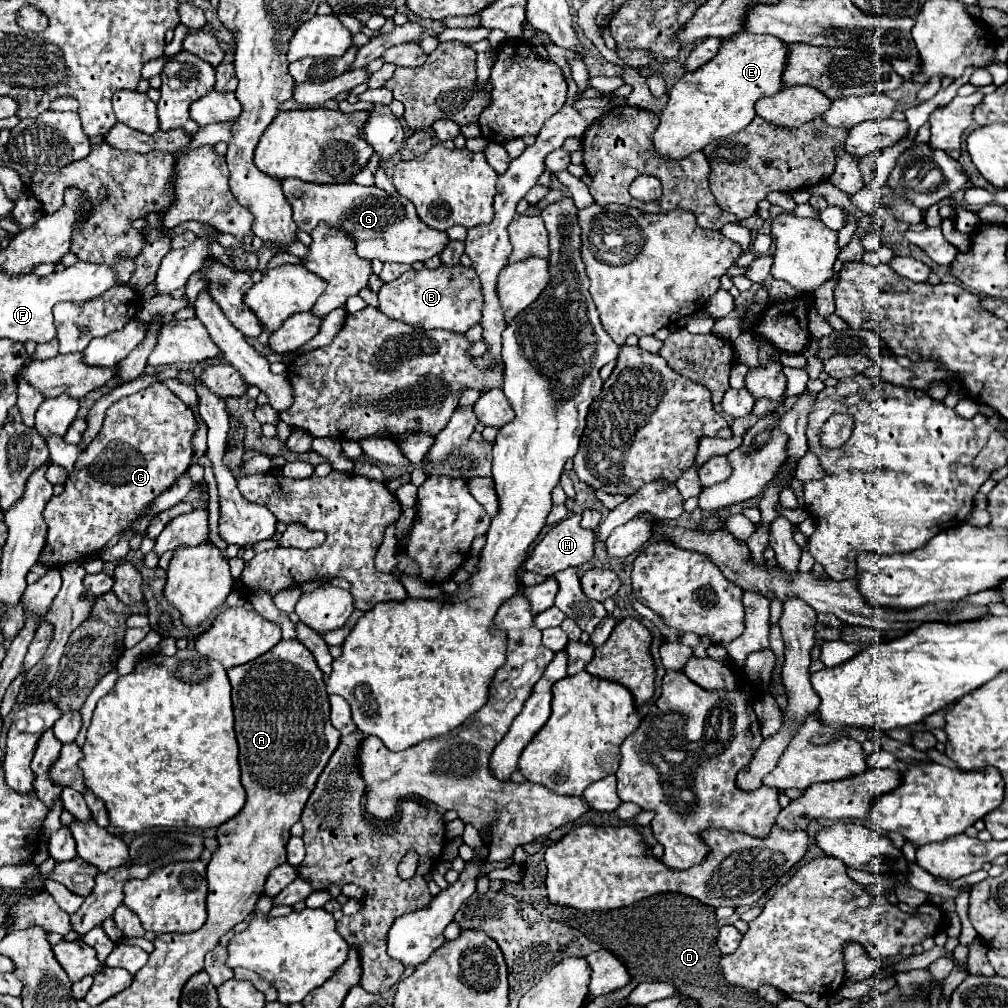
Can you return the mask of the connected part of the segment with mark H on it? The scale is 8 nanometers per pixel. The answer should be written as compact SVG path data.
M572 514L568 518L564 518L562 522L558 522L538 544L536 548L532 550L530 558L524 562L524 568L528 572L534 572L534 574L542 574L542 576L552 576L564 568L570 568L570 566L580 566L584 562L588 562L592 556L594 556L594 532L592 530L584 530L580 526L580 520L582 516L580 514Z

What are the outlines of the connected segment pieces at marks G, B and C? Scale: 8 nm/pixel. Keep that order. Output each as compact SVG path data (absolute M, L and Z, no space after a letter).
M286 178L282 182L282 190L286 200L292 204L292 218L300 230L310 234L318 222L324 220L330 226L350 232L356 240L358 256L368 260L378 258L382 262L406 264L424 262L440 254L450 242L446 232L422 224L414 212L414 206L404 196L398 196L398 192L388 194L376 186L360 186L354 182L314 184L298 178Z
M438 266L436 270L408 270L402 278L384 284L378 292L380 310L400 322L418 328L442 328L464 334L482 318L482 286L478 274L464 266Z
M154 382L152 386L140 390L138 394L126 396L112 404L106 410L102 430L92 440L92 444L80 452L74 476L70 476L64 484L64 492L52 496L44 510L44 520L48 524L46 544L40 552L38 564L48 568L62 568L72 562L82 562L100 552L106 542L118 532L126 530L134 520L146 514L148 506L168 490L178 476L182 476L192 464L192 436L198 430L198 422L190 410L176 394L168 390L166 384Z

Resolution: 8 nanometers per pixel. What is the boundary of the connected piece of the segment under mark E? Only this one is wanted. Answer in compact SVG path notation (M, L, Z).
M738 32L722 38L718 54L692 74L684 74L668 92L670 100L654 132L654 146L662 156L684 158L702 150L716 138L744 130L756 116L754 104L764 96L774 96L782 86L788 48L770 34Z

